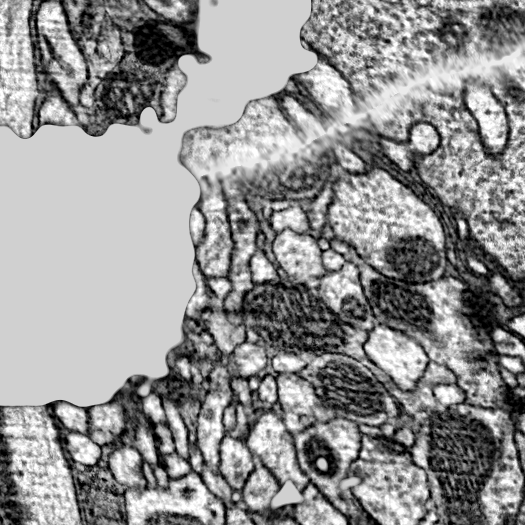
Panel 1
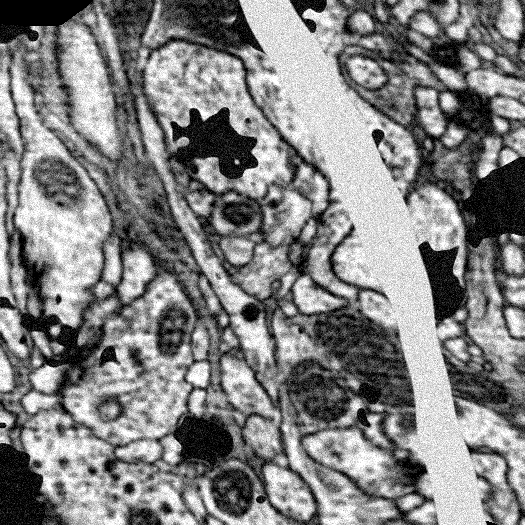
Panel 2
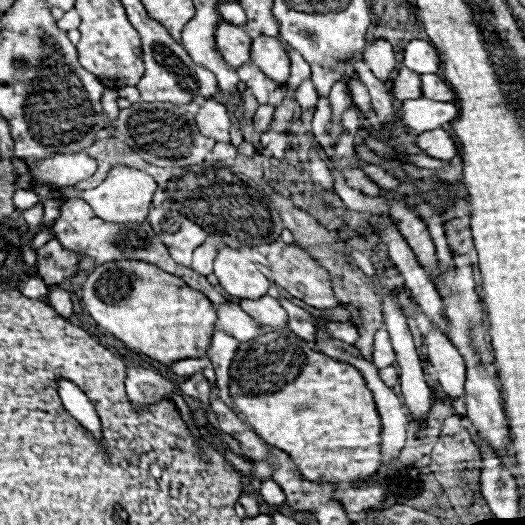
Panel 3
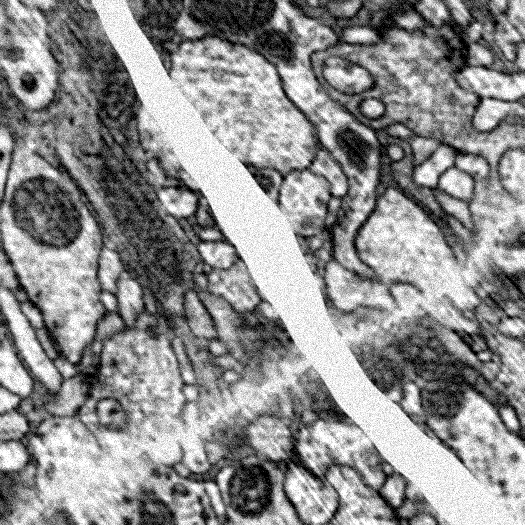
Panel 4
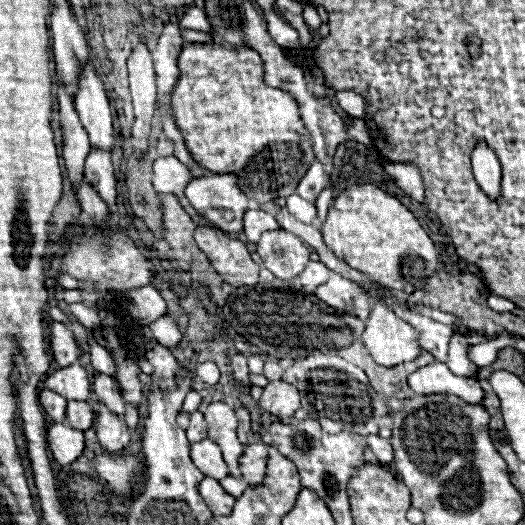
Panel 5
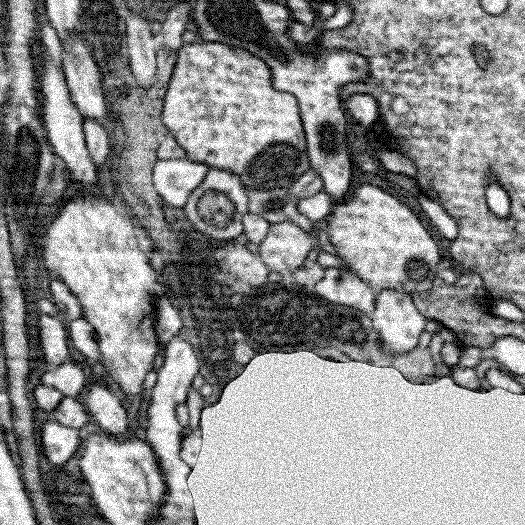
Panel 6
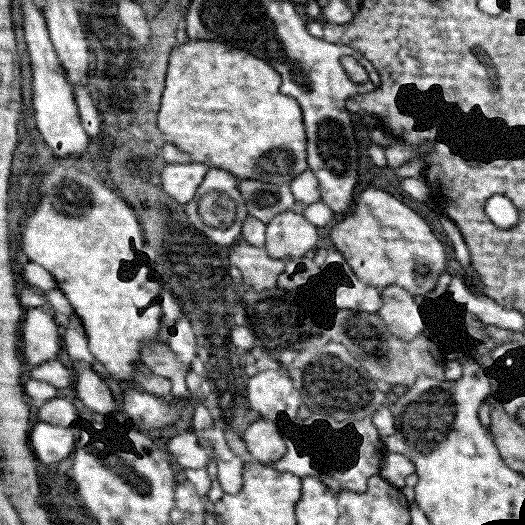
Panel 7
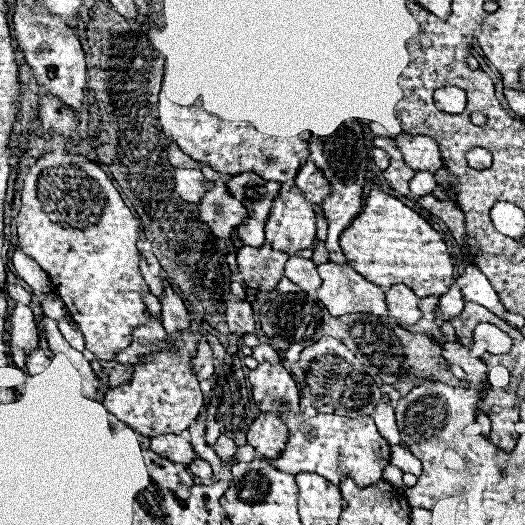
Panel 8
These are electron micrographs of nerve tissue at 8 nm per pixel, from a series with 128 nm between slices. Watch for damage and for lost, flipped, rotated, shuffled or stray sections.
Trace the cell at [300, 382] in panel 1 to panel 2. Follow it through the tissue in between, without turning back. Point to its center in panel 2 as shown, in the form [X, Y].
[240, 384]

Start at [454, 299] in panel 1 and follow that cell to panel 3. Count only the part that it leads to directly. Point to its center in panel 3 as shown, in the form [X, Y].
[75, 225]

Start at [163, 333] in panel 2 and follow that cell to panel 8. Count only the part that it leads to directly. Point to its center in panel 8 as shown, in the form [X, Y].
[164, 398]

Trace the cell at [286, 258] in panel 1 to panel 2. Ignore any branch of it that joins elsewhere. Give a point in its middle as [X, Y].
[286, 215]

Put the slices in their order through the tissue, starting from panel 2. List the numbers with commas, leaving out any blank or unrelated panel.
2, 4, 8, 7, 6, 5, 3, 1

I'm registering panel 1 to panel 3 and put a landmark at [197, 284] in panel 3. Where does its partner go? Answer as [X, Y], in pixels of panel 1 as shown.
[343, 245]

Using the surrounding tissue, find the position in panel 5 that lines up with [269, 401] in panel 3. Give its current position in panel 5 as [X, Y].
[276, 137]

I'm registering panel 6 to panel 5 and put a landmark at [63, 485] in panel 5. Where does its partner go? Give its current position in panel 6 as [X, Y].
[63, 485]

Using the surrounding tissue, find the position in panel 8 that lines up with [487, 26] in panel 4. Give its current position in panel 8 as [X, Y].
[476, 35]

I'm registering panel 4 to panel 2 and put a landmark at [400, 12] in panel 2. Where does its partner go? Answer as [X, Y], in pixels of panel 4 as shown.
[377, 19]

